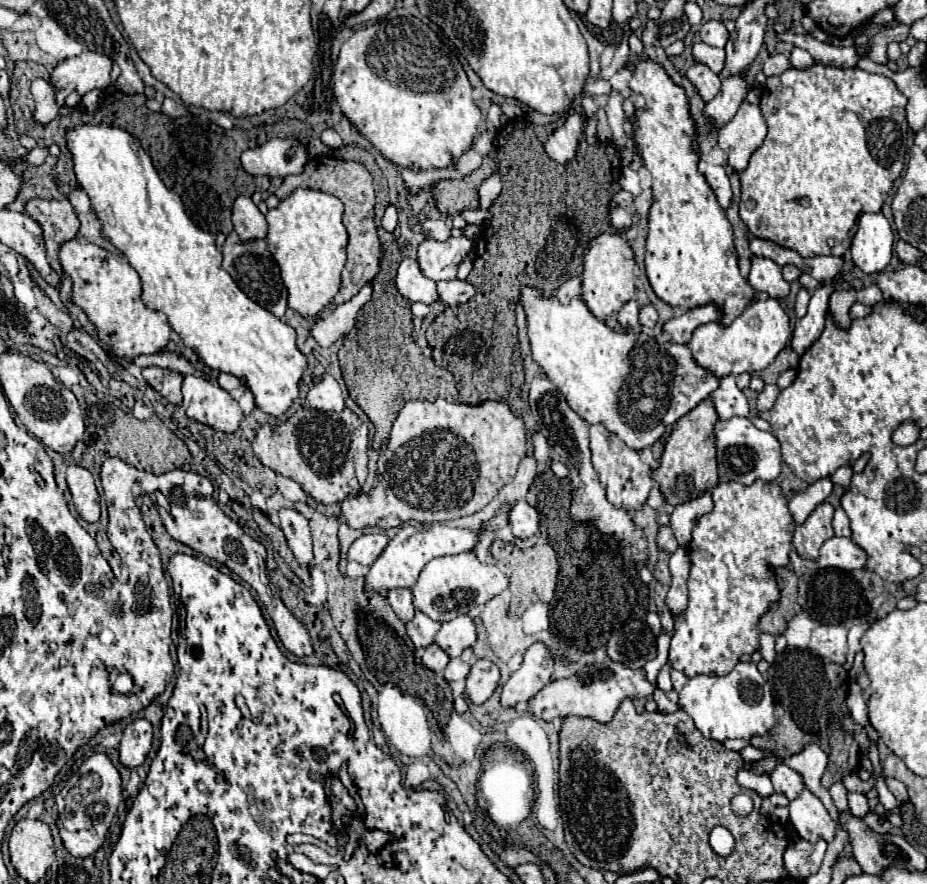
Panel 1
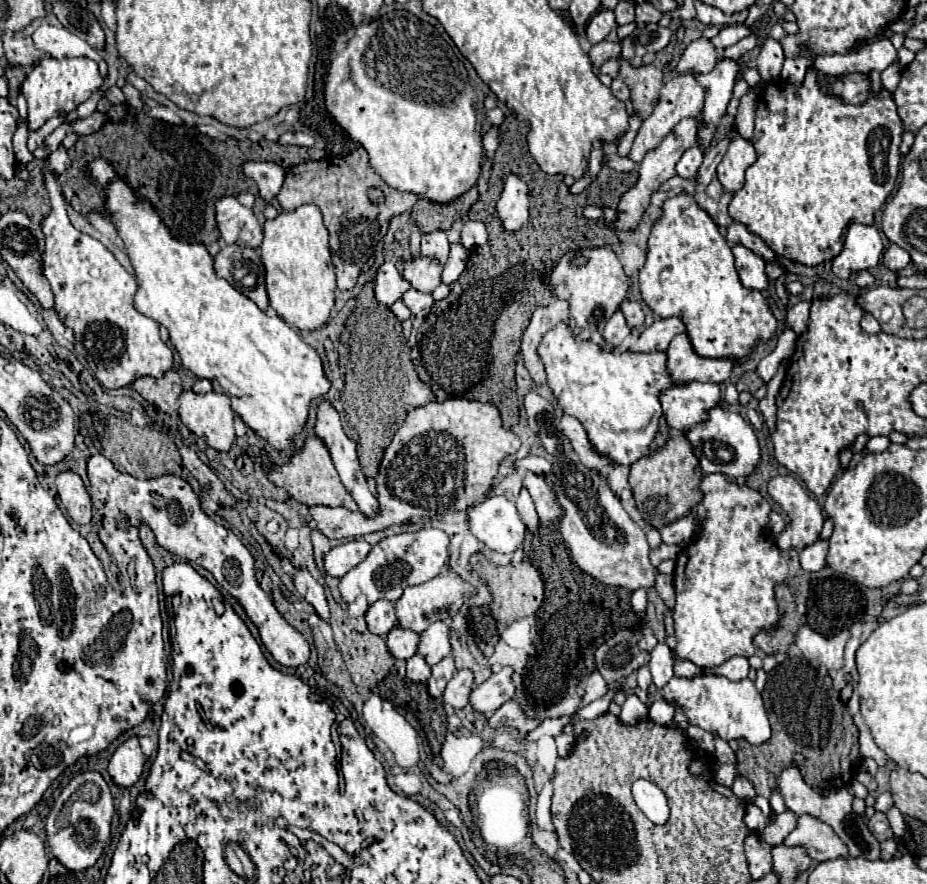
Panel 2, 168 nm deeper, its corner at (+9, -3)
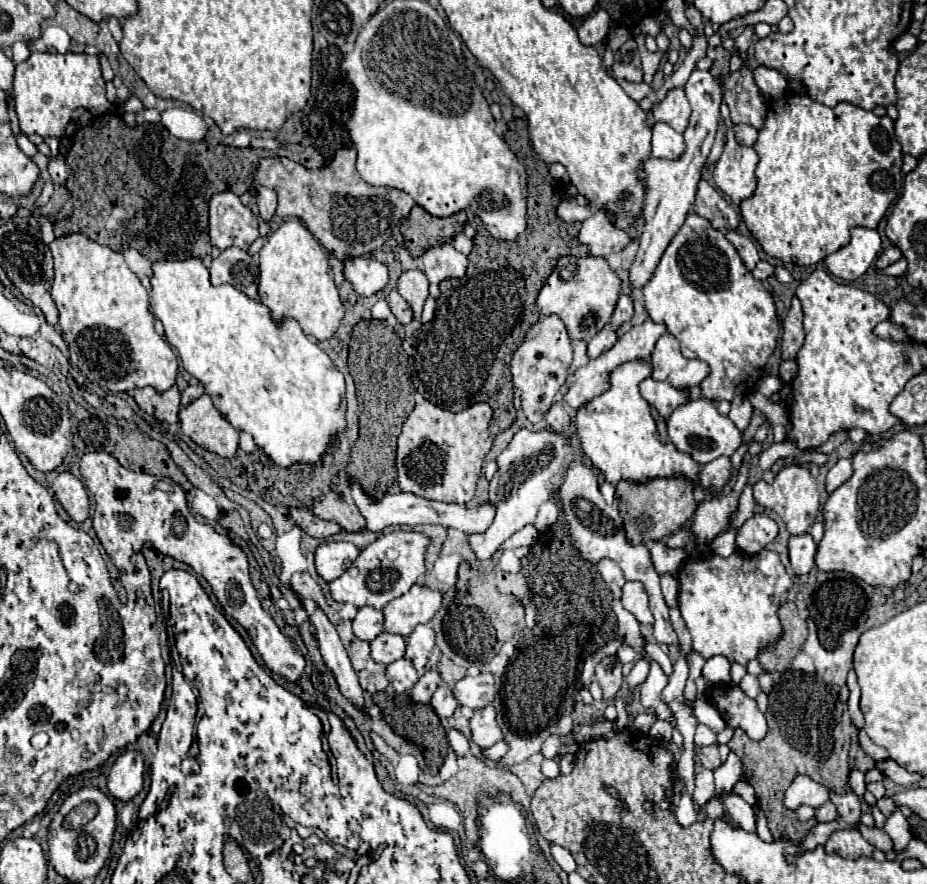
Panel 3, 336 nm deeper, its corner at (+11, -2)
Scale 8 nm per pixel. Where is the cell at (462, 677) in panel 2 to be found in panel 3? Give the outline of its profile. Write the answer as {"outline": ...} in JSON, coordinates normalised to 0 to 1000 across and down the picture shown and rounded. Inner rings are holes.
{"outline":[[[475,776],[468,783],[468,787],[464,792],[464,799],[472,808],[472,812],[483,812],[483,810],[490,808],[494,794],[492,794],[492,790],[488,790],[488,781],[483,781],[483,776]]]}

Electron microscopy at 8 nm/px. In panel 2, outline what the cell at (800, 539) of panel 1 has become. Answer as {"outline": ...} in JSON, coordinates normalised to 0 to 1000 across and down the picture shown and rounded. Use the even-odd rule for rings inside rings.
{"outline":[[[854,537],[835,540],[828,546],[828,558],[852,585],[852,596],[837,605],[837,617],[844,623],[863,623],[885,610],[889,592],[887,576]]]}

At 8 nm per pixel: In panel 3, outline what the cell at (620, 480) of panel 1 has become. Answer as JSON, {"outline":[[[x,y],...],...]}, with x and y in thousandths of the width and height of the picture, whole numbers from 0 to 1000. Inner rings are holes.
{"outline":[[[598,455],[589,468],[589,477],[595,486],[613,486],[615,482],[615,468],[611,466],[606,455]]]}

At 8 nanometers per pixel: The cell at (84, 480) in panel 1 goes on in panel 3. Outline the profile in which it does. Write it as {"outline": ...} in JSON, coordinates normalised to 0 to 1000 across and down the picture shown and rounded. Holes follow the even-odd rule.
{"outline":[[[67,534],[58,548],[56,548],[59,562],[67,570],[67,575],[73,579],[73,584],[80,590],[91,590],[96,585],[96,563],[88,550],[88,545],[76,536]]]}

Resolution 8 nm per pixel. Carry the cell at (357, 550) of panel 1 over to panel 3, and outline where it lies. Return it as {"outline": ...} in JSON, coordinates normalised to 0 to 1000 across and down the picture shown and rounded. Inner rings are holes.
{"outline":[[[352,613],[341,620],[341,647],[352,658],[362,656],[386,631],[388,622],[378,613]]]}

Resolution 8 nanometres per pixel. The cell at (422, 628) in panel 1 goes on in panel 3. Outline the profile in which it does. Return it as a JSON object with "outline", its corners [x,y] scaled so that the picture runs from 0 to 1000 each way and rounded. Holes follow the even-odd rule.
{"outline":[[[412,715],[399,729],[399,742],[408,751],[423,751],[436,742],[436,722],[429,717]]]}

